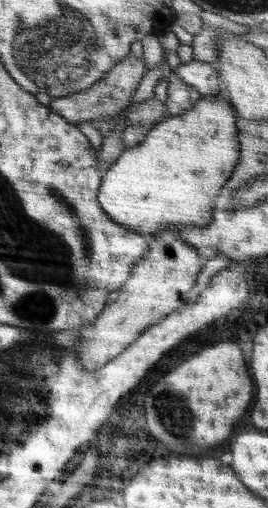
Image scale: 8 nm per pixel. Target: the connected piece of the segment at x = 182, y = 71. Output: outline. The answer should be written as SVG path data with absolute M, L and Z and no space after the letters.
M192 60L174 66L173 71L185 84L194 86L198 90L195 97L219 98L219 96L222 96L219 92L221 86L215 69L212 63Z

